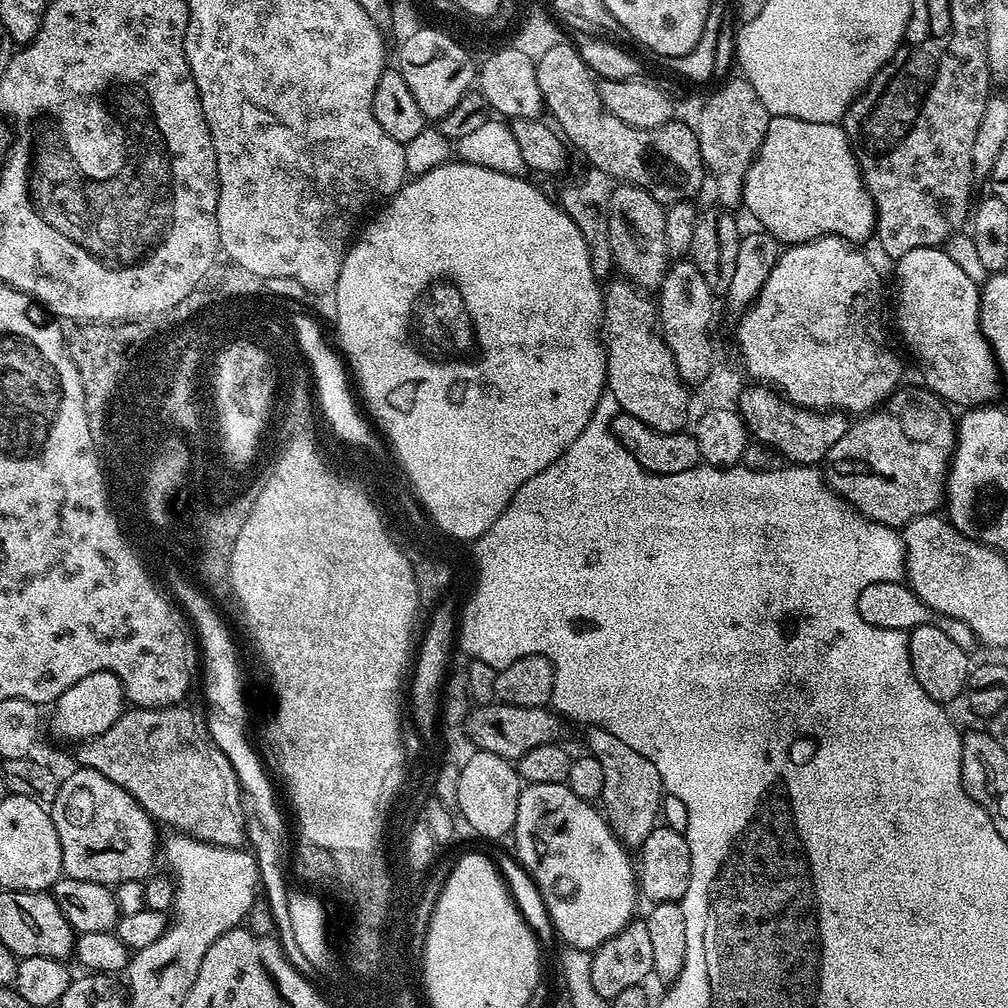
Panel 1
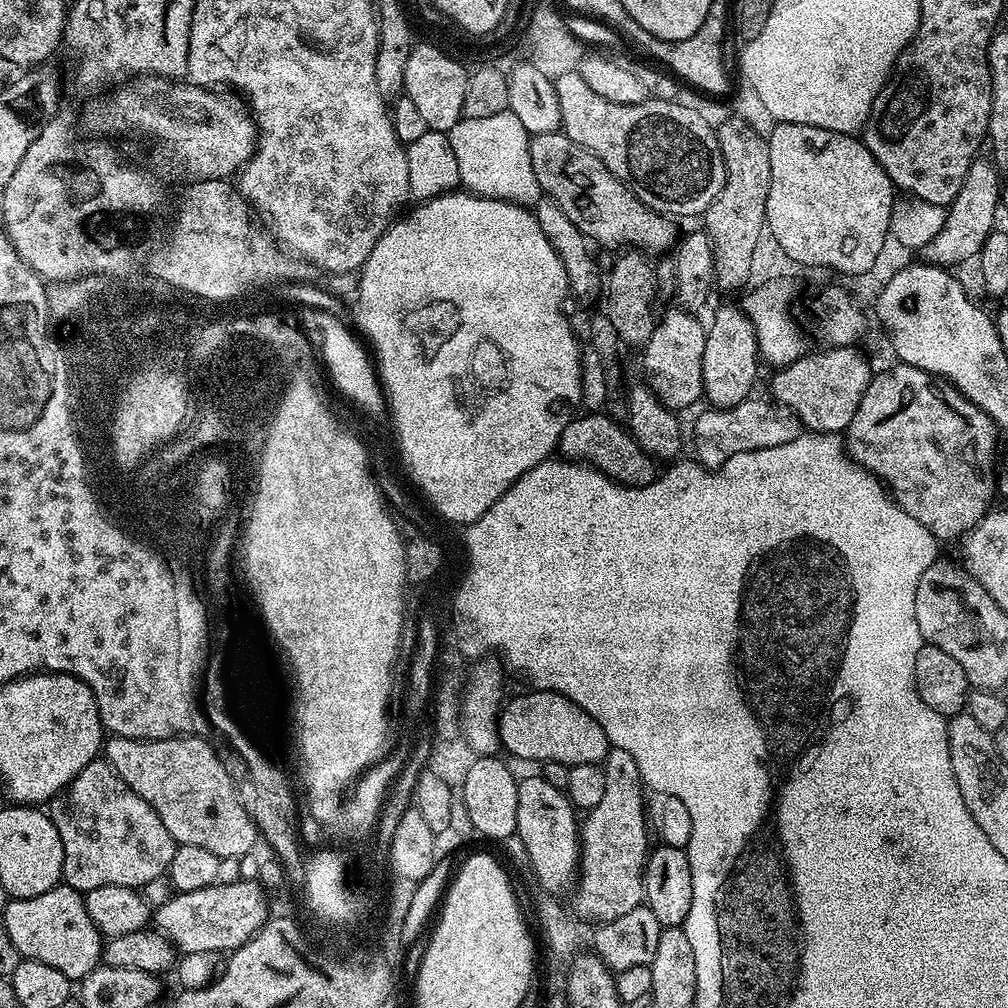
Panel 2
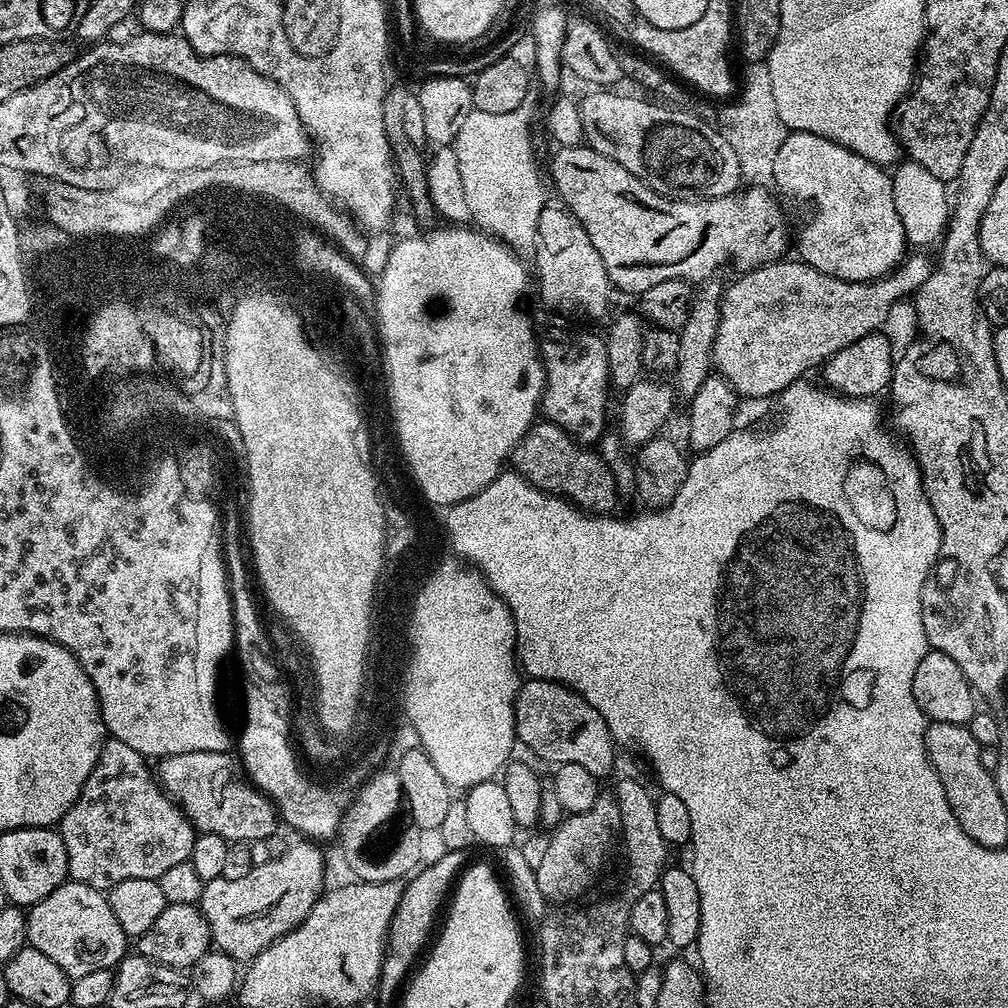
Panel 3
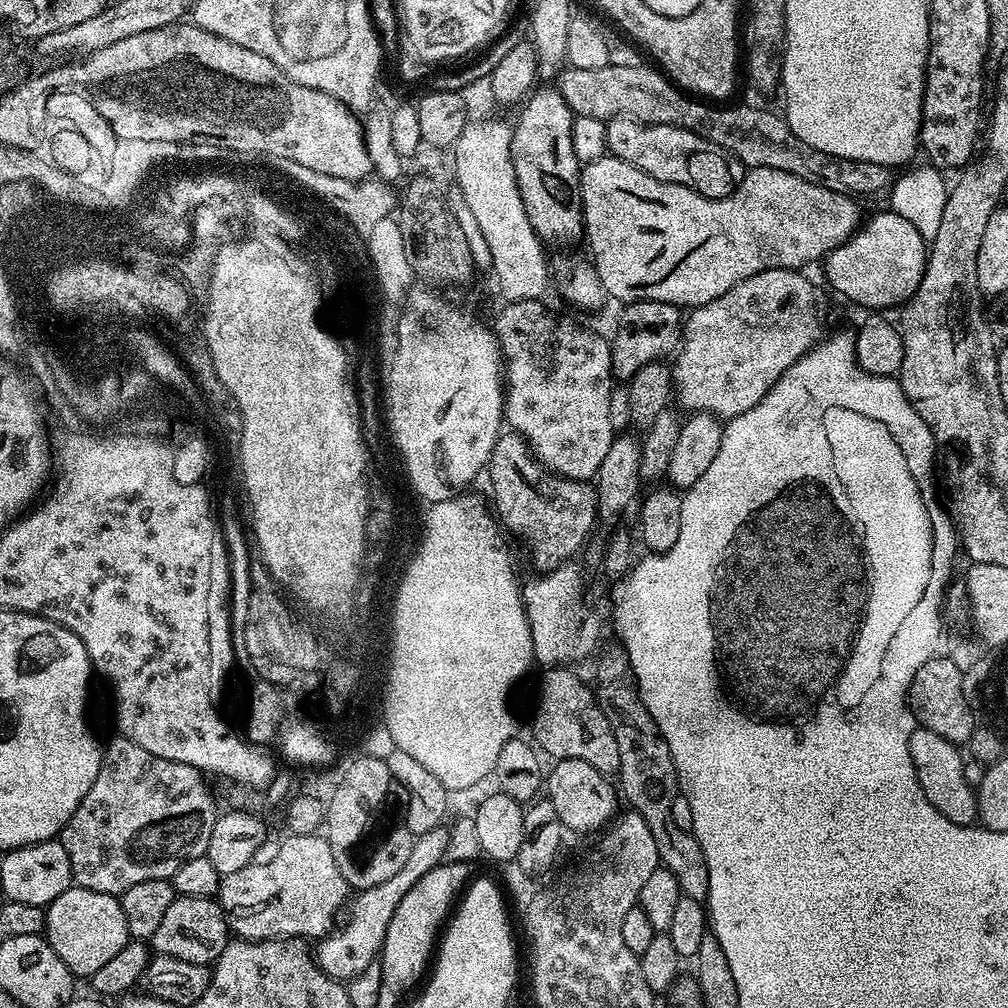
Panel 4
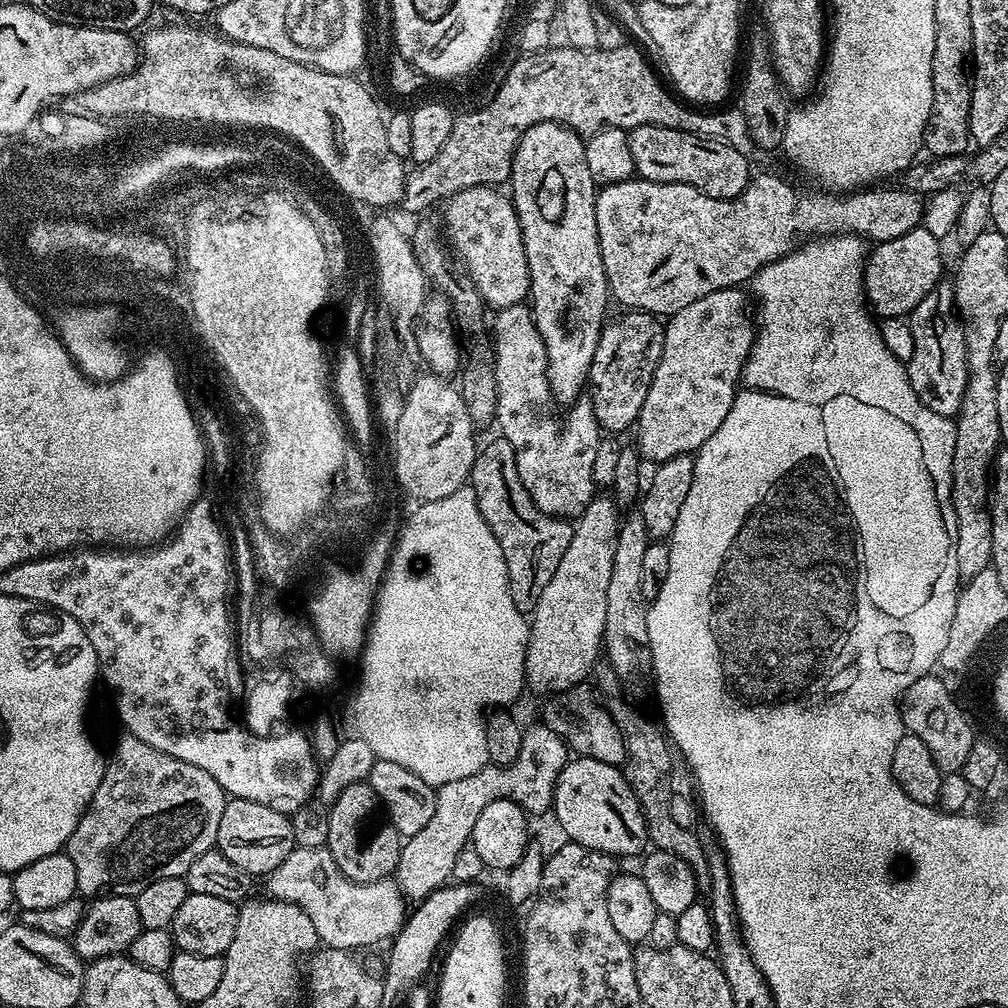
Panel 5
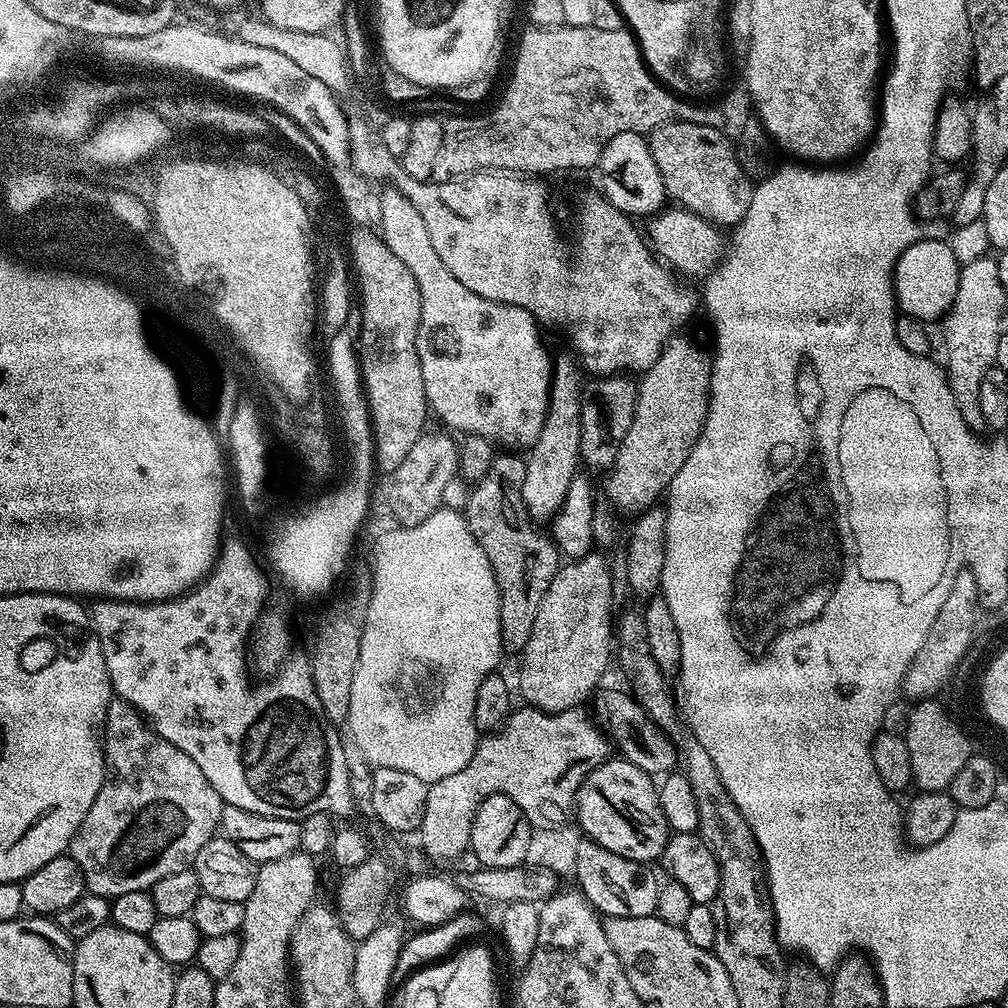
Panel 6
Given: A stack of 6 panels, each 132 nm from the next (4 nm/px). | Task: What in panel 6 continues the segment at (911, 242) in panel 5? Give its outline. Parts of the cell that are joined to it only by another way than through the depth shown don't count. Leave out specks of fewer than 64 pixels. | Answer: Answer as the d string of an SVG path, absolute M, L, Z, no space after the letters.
M925 238L914 242L901 253L896 262L896 268L892 271L892 290L896 296L897 309L903 315L912 316L916 320L939 321L954 302L954 294L958 292L958 278L960 277L961 267L960 262L954 258L954 253L947 239L929 240Z

